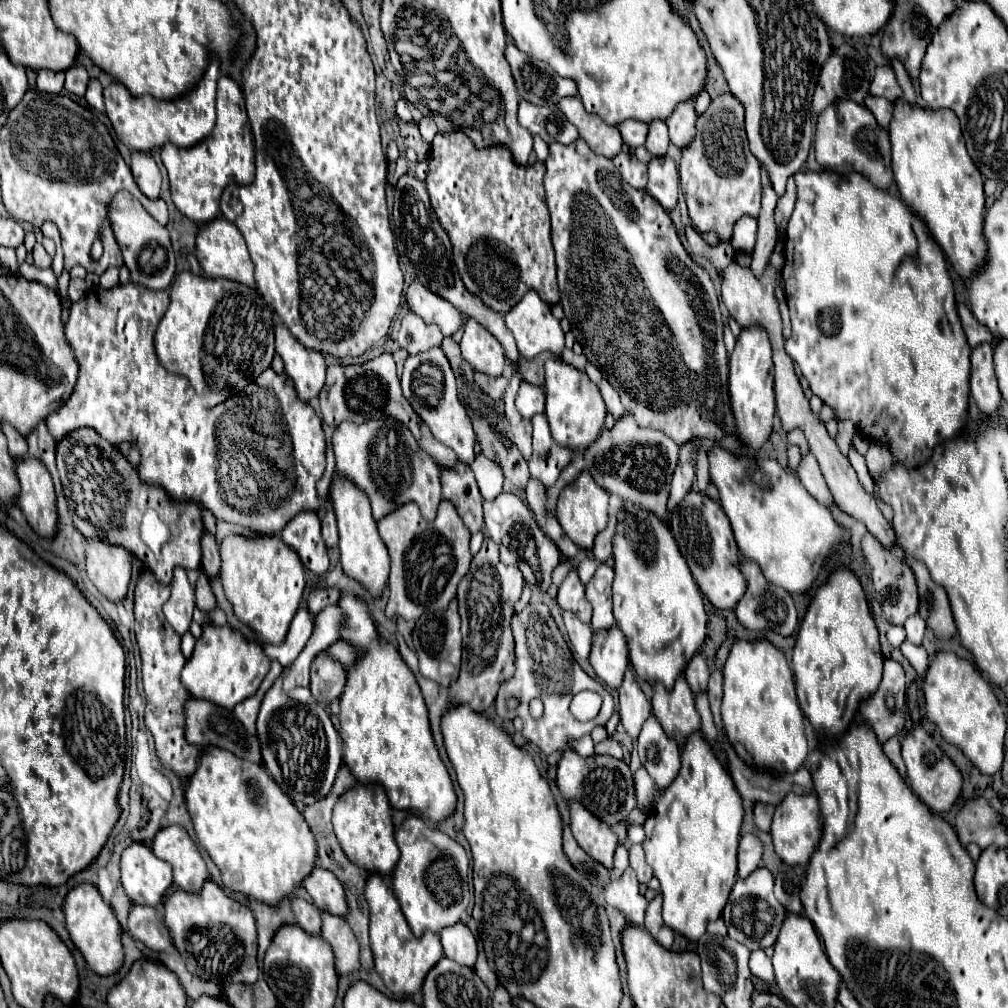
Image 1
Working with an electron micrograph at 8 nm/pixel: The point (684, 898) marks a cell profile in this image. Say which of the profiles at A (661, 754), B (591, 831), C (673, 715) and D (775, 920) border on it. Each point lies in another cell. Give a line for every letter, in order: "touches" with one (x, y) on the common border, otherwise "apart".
A: touches (677, 772)
B: apart
C: touches (689, 736)
D: touches (728, 897)

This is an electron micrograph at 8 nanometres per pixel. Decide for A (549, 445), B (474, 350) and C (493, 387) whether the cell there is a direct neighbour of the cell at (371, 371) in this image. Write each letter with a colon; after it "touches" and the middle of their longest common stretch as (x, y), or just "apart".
A: apart
B: apart
C: apart

